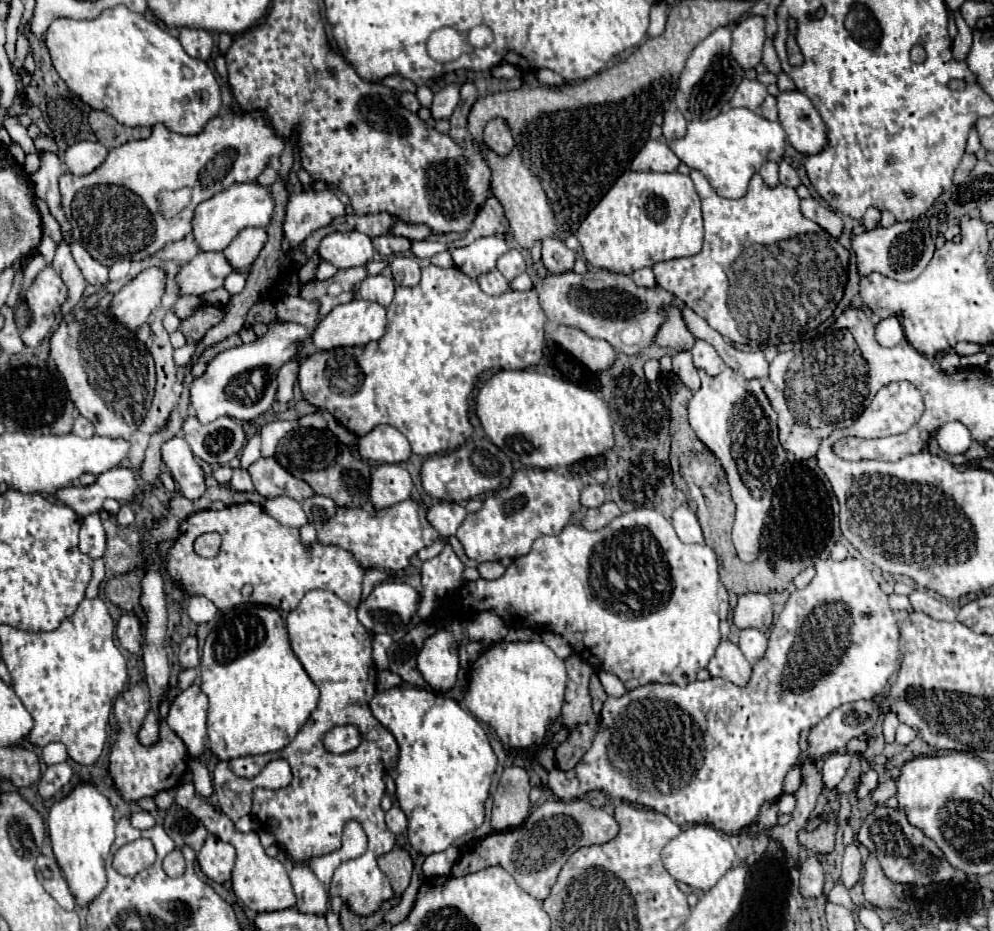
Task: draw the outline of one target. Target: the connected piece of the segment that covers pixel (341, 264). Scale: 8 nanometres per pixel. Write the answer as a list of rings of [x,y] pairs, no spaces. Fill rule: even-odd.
[[[335,231],[321,239],[319,255],[337,269],[349,269],[369,263],[375,255],[375,249],[371,245],[371,237],[359,231]]]

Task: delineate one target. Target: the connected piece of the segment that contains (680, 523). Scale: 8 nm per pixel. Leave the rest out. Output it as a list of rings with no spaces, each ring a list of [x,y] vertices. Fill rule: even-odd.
[[[687,505],[677,507],[673,511],[671,521],[673,521],[675,533],[679,535],[679,539],[683,543],[703,543],[703,533],[701,533],[699,521],[697,521],[697,515]]]

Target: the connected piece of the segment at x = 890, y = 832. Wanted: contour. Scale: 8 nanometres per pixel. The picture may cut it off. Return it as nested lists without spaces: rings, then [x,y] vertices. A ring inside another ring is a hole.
[[[885,805],[875,807],[863,821],[859,829],[859,841],[881,861],[881,869],[893,883],[911,883],[917,887],[949,881],[955,873],[951,863],[947,863],[943,851],[939,851],[933,839],[927,839],[923,831],[909,825],[905,813],[899,809],[889,809]]]

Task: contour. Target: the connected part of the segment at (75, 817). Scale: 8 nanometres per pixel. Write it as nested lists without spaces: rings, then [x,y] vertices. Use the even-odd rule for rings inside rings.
[[[79,781],[67,797],[53,803],[47,827],[55,859],[63,869],[71,893],[77,903],[87,905],[107,885],[105,857],[115,841],[115,811],[109,799],[95,787],[95,783]]]

